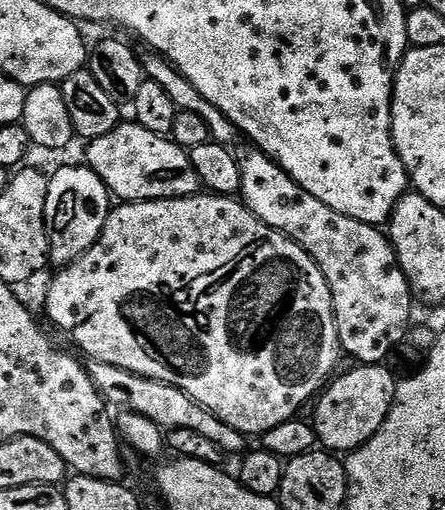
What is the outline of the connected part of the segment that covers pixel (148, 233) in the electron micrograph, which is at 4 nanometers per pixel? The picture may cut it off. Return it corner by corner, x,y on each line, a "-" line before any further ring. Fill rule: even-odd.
196,194
185,196
182,200
120,203
109,214
105,230
93,247
84,256
67,267
58,269
54,274
55,281
47,288
47,316
65,335
71,336
72,342
85,355
92,356
92,361
117,366
150,380
160,380
162,384
177,386
214,416
221,418
225,426
233,426
233,430
248,438
254,438
255,435
258,437
273,430
273,426
281,426
281,422
292,419
298,413
295,411
332,379
331,371
341,357
331,291
313,258
309,258
309,254
305,254
305,250
301,250
301,246
297,246
297,242
290,240
283,232
260,224
246,204
229,196

